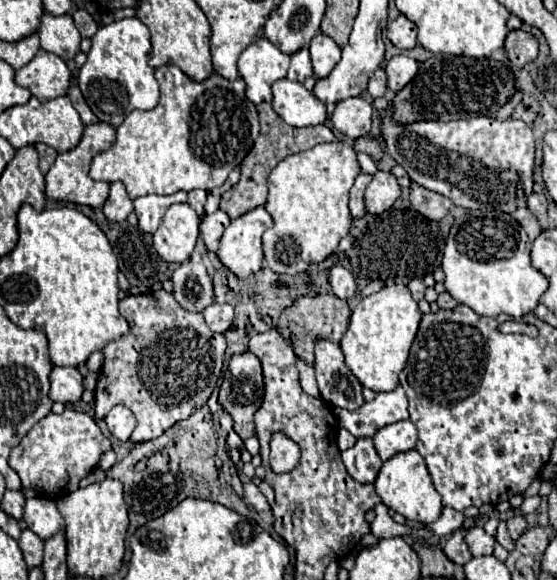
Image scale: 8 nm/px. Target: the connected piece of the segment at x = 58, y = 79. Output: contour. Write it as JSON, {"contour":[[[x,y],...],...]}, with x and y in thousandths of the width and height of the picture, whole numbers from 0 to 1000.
{"contour":[[[79,84],[65,91],[65,98],[29,122],[29,143],[36,150],[54,153],[54,160],[68,174],[90,174],[122,160],[129,126],[118,109]]]}

